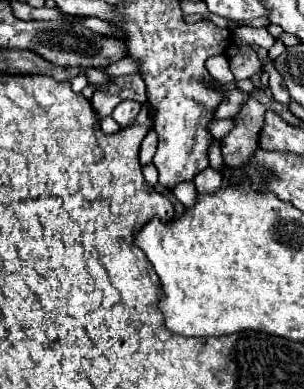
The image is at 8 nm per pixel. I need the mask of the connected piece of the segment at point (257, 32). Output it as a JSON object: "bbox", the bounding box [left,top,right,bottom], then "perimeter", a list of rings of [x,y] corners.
{"bbox":[235,26,275,50],"perimeter":[[[241,26],[235,30],[235,36],[241,45],[258,45],[266,50],[275,43],[275,38],[268,32],[267,27]]]}

